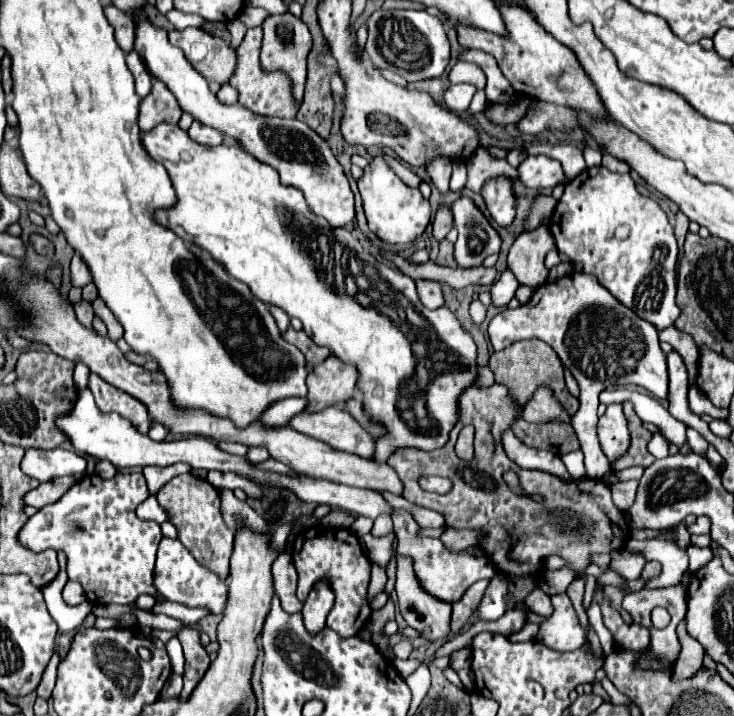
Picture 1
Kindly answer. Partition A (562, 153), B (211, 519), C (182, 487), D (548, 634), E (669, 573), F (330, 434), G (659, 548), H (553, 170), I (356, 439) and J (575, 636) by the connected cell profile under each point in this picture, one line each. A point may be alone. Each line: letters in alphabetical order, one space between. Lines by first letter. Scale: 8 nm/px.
A
B C
D J
E G
F I
H

